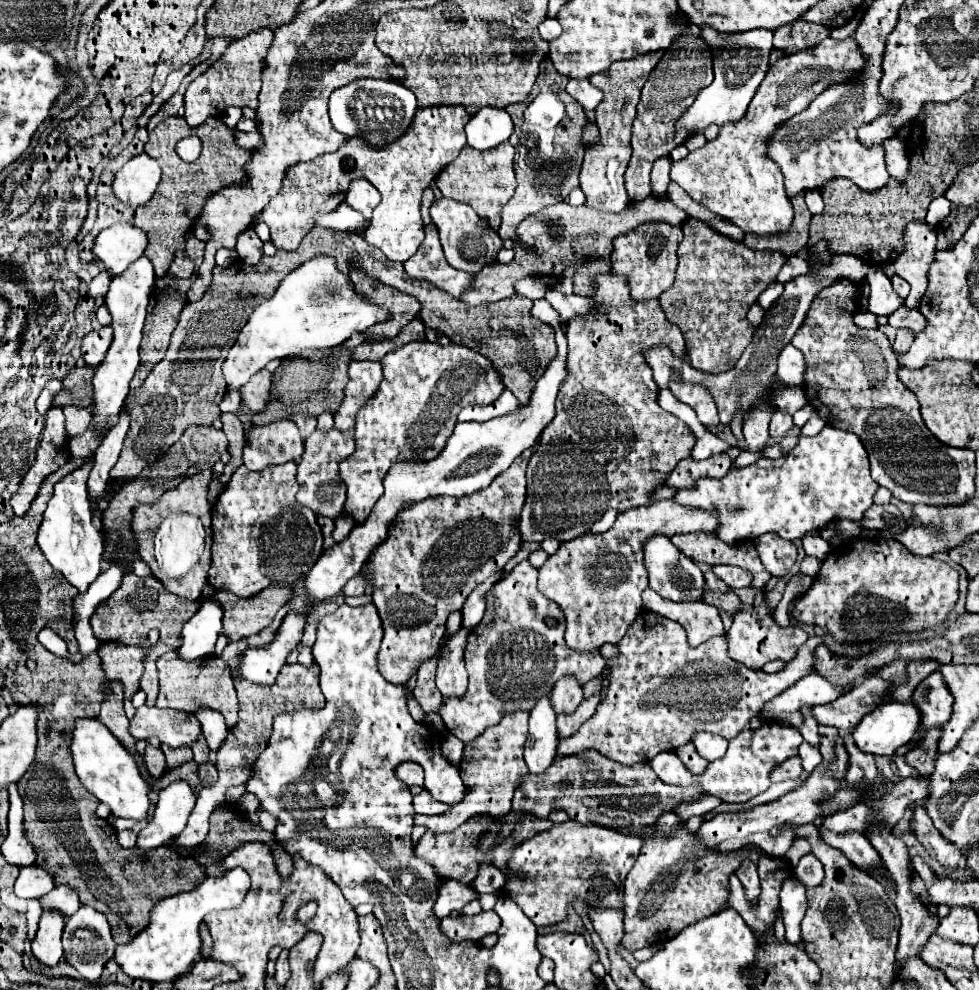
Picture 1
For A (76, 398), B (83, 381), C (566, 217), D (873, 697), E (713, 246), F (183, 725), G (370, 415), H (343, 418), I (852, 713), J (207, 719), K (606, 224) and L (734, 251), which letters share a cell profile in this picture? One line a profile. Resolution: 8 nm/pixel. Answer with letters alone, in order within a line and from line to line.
A B
C K
D I
E L
F
G
H
J

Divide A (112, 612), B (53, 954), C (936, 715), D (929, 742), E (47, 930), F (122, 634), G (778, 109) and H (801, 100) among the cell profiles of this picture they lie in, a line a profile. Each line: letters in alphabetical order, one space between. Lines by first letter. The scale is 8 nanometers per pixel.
A F
B E
C
D
G H

